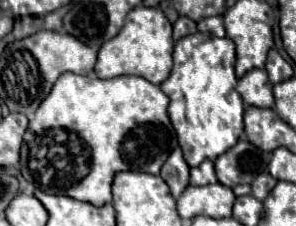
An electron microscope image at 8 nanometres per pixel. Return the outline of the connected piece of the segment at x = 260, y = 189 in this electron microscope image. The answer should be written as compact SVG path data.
M265 171L263 175L255 177L255 183L251 183L251 193L253 193L259 201L263 201L275 185L277 185L277 181L275 181L275 179Z

